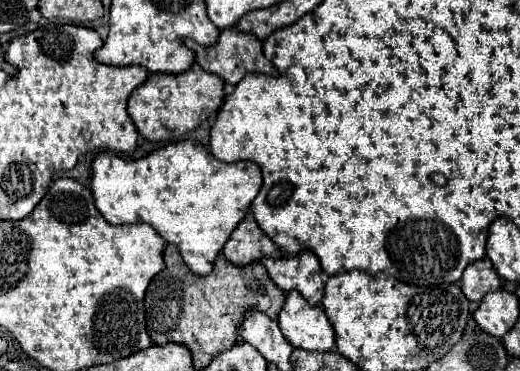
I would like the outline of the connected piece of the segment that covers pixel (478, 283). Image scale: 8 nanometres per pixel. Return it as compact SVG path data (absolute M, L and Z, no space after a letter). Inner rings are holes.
M482 258L464 270L460 286L470 302L480 302L484 294L502 288L502 278L494 272L490 258Z

